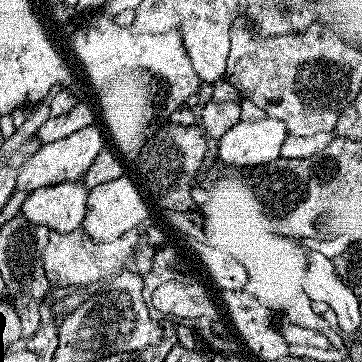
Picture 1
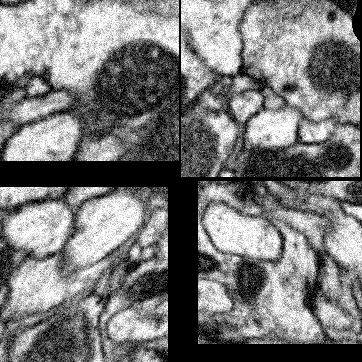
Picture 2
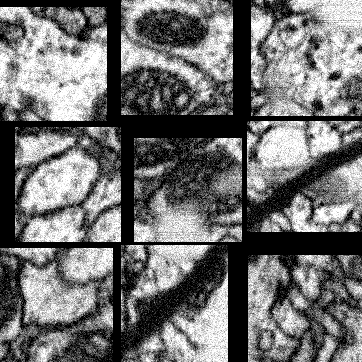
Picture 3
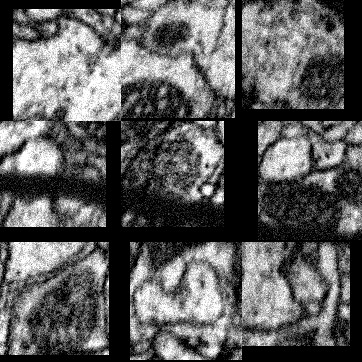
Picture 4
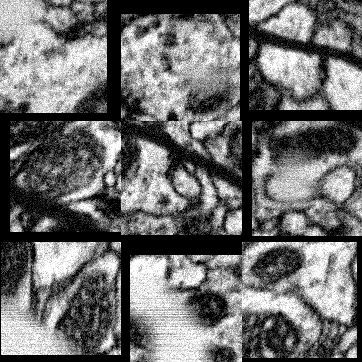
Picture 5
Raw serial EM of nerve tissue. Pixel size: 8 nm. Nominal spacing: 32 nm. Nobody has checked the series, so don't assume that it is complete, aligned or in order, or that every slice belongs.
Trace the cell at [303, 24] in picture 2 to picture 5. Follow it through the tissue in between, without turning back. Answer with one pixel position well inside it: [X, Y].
[177, 60]

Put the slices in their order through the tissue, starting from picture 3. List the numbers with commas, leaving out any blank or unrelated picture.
3, 5, 4, 2, 1

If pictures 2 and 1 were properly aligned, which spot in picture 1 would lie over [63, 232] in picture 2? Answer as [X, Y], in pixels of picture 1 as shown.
[75, 212]

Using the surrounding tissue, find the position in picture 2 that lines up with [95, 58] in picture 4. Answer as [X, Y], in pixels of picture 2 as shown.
[69, 14]

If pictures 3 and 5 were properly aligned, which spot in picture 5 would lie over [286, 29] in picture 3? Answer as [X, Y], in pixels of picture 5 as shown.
[132, 32]

